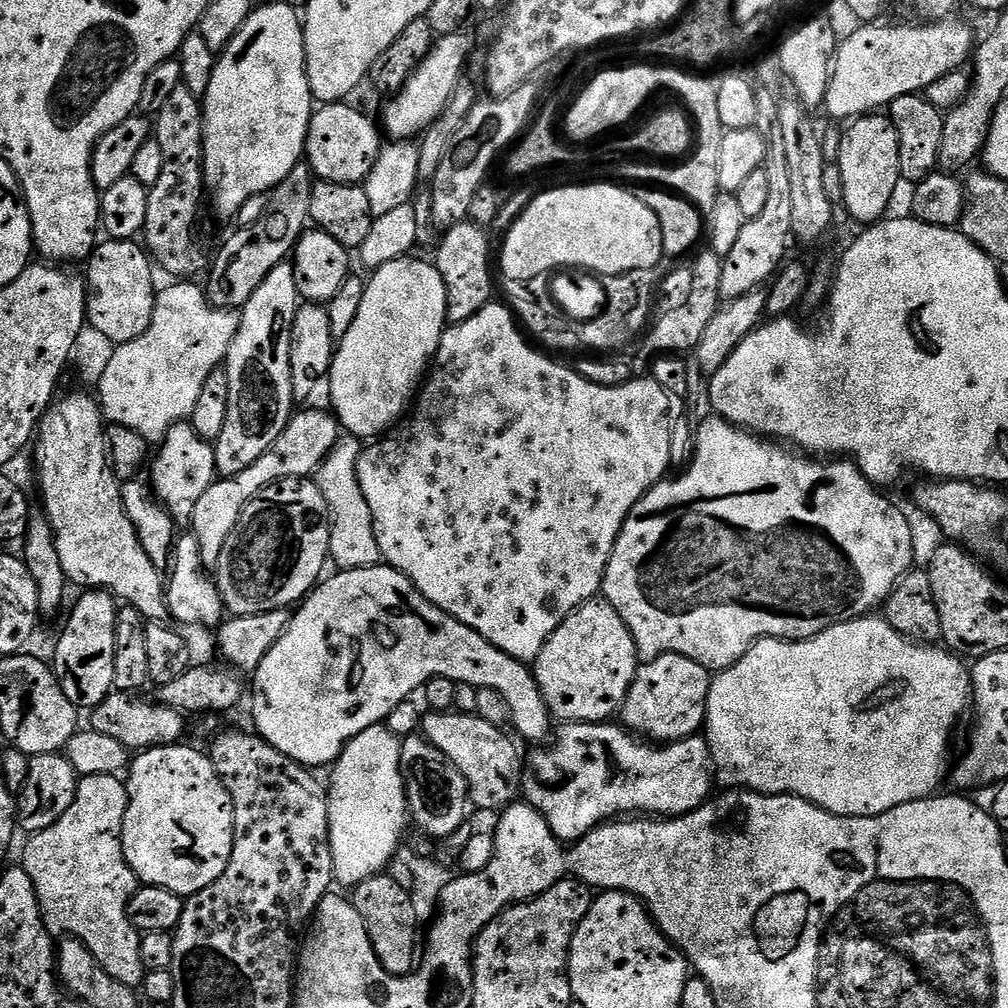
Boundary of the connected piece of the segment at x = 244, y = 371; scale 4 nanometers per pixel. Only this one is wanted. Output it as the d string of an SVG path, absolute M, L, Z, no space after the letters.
M285 262L266 274L266 282L250 294L250 302L239 313L240 325L226 357L230 410L226 410L226 426L214 442L216 471L221 477L242 474L246 466L254 466L278 442L278 434L292 420L294 386L290 374L290 342L300 303L295 267Z

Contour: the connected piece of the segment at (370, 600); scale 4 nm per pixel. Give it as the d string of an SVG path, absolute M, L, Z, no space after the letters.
M377 566L374 568L359 568L349 572L340 570L335 574L337 576L330 577L331 575L329 575L323 582L317 583L316 587L304 597L299 607L292 612L292 621L288 623L286 630L278 638L278 642L274 642L274 646L270 646L266 658L262 658L262 662L257 666L254 675L251 677L250 700L252 696L252 720L256 723L254 728L272 748L278 749L279 752L290 757L294 763L302 764L309 770L320 770L316 768L322 767L323 764L328 764L327 766L335 765L345 744L350 743L354 738L358 738L358 734L362 734L362 730L370 730L370 726L385 723L390 710L394 710L394 706L398 706L406 699L415 697L423 689L424 685L429 680L434 679L435 676L450 678L456 685L475 684L477 688L498 690L502 694L502 698L506 698L511 727L516 727L517 733L515 732L515 735L521 741L524 739L544 742L549 739L554 728L554 720L548 711L546 702L540 696L533 669L525 661L516 660L510 654L498 650L489 640L482 638L482 634L470 630L470 626L458 622L450 614L446 614L438 606L434 606L434 602L427 600L416 589L414 582L410 582L410 578L406 578L406 574L402 574L397 568Z

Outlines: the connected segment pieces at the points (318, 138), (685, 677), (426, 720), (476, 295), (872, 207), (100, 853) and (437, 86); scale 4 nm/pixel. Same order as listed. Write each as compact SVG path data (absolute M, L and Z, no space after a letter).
M337 102L335 104L320 104L319 107L313 111L312 121L310 122L310 126L308 127L308 147L306 149L306 163L309 168L312 169L313 173L319 179L329 180L330 182L334 182L335 184L359 184L363 185L367 176L370 174L371 170L374 169L375 162L377 158L379 158L379 154L382 149L382 139L380 140L380 136L382 137L382 132L379 127L376 128L372 125L372 120L368 116L363 116L362 113L359 112L356 108L351 108L351 103L348 102Z
M662 654L641 663L618 716L629 732L652 742L685 740L704 727L713 673L682 654Z
M455 710L429 711L422 720L422 735L438 746L438 750L442 750L442 754L446 754L450 763L460 771L462 778L466 778L469 801L475 807L477 804L493 813L507 808L522 792L522 752L520 756L517 741L504 731L501 725L486 722L475 714L462 718Z
M465 222L453 224L440 240L440 249L436 252L434 263L442 274L448 299L448 324L461 324L466 318L474 318L478 310L493 303L492 268L494 272L494 248L488 245L488 236L479 224Z
M865 114L853 119L840 138L839 166L842 186L846 190L843 211L846 210L860 226L871 226L889 215L888 207L896 196L896 187L902 184L898 166L898 130L884 114Z
M120 776L83 777L76 787L76 797L70 810L66 810L54 826L46 826L46 830L27 837L22 866L26 874L30 874L30 882L34 882L44 925L53 937L80 940L110 978L139 989L146 975L142 966L141 933L136 931L128 917L128 903L132 901L138 881L134 870L126 862L120 841L120 827L124 825L127 805L128 785Z
M468 30L446 34L433 43L432 49L428 52L428 57L418 65L412 77L404 83L404 89L395 93L389 99L392 101L384 108L382 128L387 135L389 132L390 135L388 136L393 141L411 141L428 131L431 124L435 123L442 112L446 110L454 90L465 75L464 67L468 64L468 55L471 52L472 36L468 33Z

